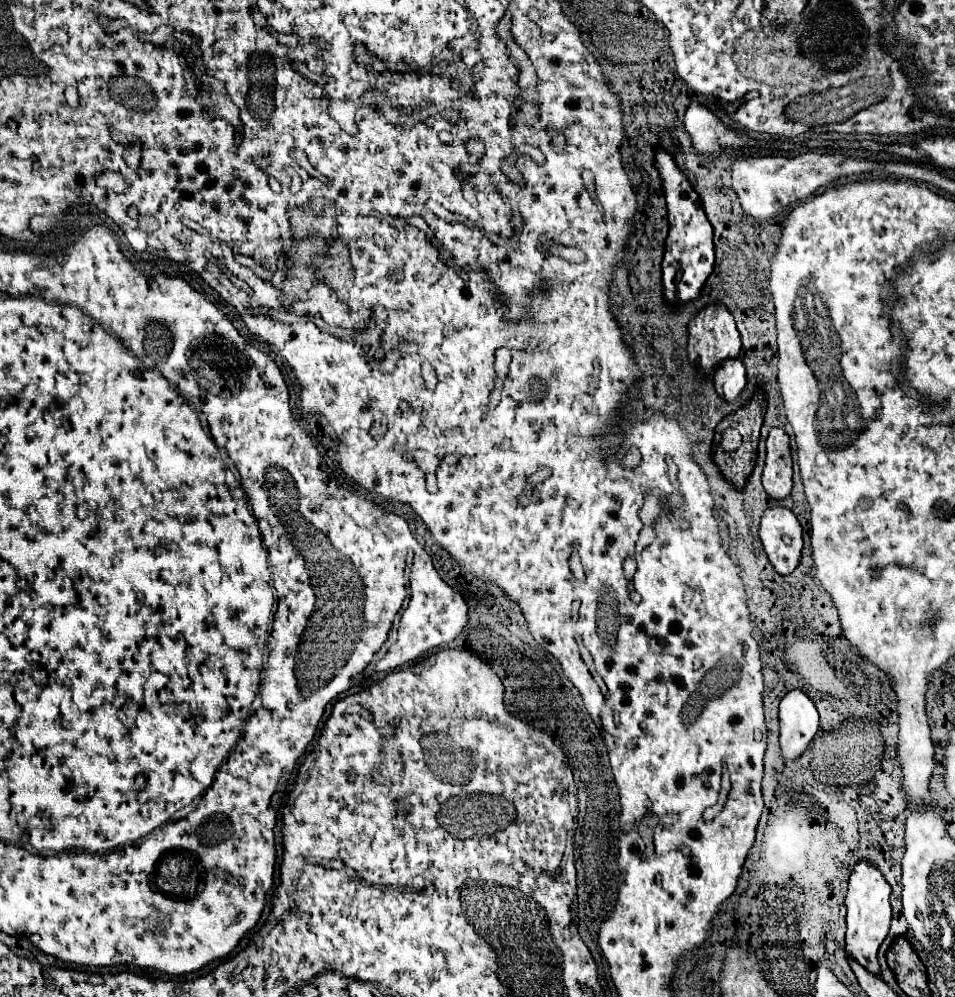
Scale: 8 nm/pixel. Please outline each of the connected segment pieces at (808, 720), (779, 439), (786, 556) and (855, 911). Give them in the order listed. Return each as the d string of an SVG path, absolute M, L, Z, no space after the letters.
M792 690L780 700L780 752L784 760L802 756L818 732L818 710L802 690Z
M780 428L770 430L766 440L766 466L762 474L764 490L774 500L784 500L792 492L792 452L788 434Z
M784 506L768 508L762 514L760 540L778 574L786 576L796 570L802 556L802 526L792 510Z
M858 862L850 874L848 894L846 894L846 908L848 908L848 930L846 930L846 956L856 960L868 972L880 976L878 964L878 948L884 942L890 930L890 884L884 880L882 872L868 862Z

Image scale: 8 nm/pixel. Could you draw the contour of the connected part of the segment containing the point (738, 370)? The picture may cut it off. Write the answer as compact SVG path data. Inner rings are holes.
M726 360L726 364L714 372L714 388L726 402L734 402L746 388L746 382L746 368L742 360Z

